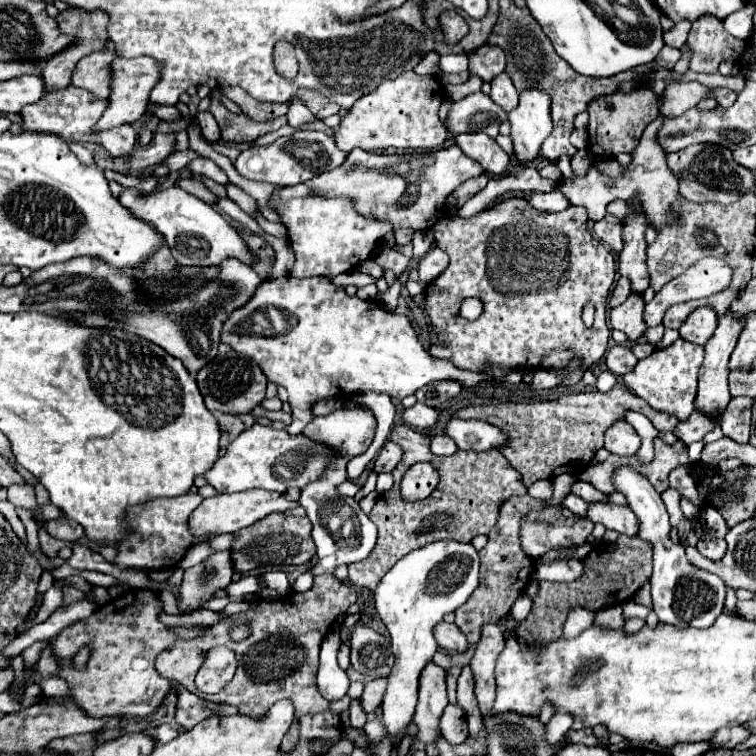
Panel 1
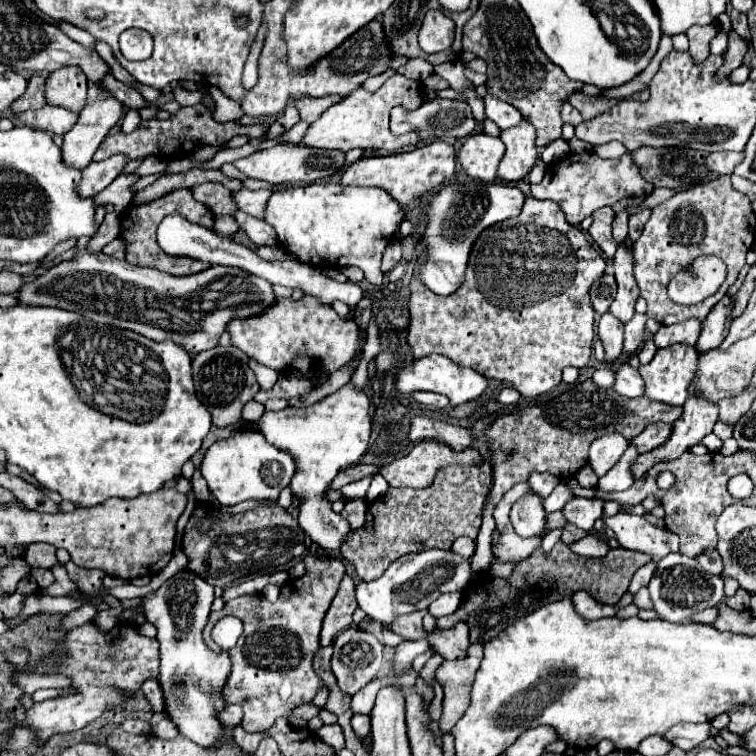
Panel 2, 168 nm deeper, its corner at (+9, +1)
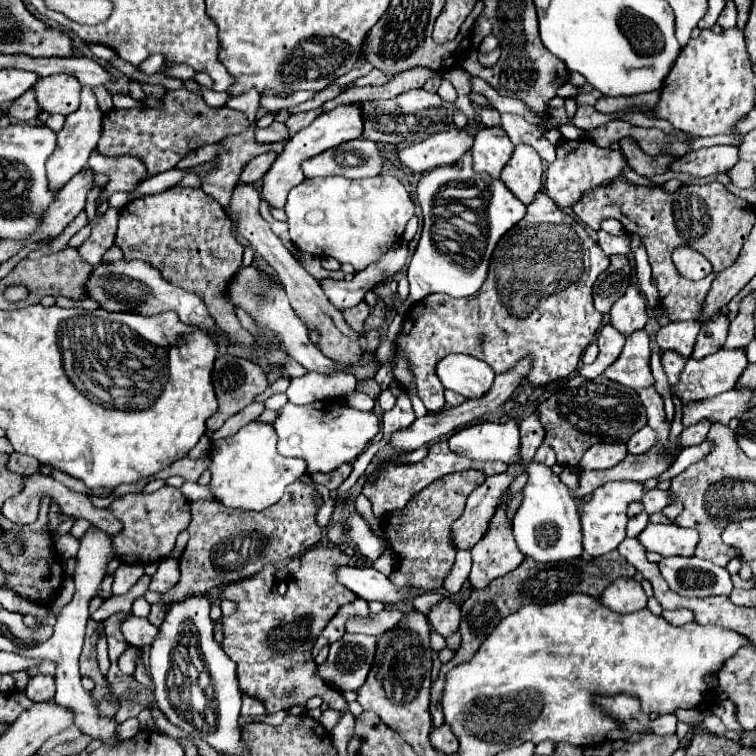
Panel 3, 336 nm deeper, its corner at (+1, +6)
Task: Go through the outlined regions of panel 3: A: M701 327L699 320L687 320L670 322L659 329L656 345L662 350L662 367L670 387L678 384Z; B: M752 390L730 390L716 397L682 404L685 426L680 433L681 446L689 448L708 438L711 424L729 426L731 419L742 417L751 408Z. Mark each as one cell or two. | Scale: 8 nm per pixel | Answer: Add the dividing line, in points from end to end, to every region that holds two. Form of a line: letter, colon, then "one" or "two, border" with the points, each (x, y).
A: two, border (662, 352), (665, 349), (672, 349), (683, 356), (689, 357)
B: two, border (712, 423), (709, 420), (702, 420), (685, 427)

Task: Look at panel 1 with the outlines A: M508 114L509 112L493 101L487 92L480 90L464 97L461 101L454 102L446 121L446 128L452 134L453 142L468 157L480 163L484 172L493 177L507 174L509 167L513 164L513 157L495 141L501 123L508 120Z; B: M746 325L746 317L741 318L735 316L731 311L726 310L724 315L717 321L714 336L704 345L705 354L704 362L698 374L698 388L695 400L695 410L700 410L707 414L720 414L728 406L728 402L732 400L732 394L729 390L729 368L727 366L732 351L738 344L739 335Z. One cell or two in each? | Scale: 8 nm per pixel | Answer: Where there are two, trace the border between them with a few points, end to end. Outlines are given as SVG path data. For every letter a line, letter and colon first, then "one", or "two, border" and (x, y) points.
A: two, border (453, 137), (460, 132), (480, 131), (494, 139)
B: one

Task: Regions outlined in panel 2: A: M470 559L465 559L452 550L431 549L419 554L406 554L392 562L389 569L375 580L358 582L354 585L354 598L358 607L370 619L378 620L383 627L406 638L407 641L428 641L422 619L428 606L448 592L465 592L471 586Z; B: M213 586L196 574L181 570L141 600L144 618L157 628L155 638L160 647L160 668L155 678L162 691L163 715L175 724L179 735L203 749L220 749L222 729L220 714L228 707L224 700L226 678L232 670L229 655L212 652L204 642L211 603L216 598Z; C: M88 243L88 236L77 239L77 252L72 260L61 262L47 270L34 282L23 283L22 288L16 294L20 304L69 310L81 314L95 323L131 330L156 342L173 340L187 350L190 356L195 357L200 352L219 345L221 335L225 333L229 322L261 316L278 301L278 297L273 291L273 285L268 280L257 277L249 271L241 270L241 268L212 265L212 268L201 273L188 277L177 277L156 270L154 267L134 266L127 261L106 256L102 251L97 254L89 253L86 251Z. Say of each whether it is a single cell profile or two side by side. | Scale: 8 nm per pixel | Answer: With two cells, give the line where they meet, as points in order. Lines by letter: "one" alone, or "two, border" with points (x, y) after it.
A: two, border (427, 609), (421, 608), (399, 614), (387, 627)
B: one
C: one

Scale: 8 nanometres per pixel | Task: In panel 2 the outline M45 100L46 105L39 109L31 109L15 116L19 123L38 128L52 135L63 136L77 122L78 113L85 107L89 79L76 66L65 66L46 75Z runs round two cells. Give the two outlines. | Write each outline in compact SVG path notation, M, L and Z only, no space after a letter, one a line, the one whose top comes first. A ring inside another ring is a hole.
M65 66L46 75L46 105L79 113L85 107L89 79L76 66Z
M45 105L39 109L31 109L15 116L19 123L38 128L52 135L63 136L77 122L78 113L71 110Z

